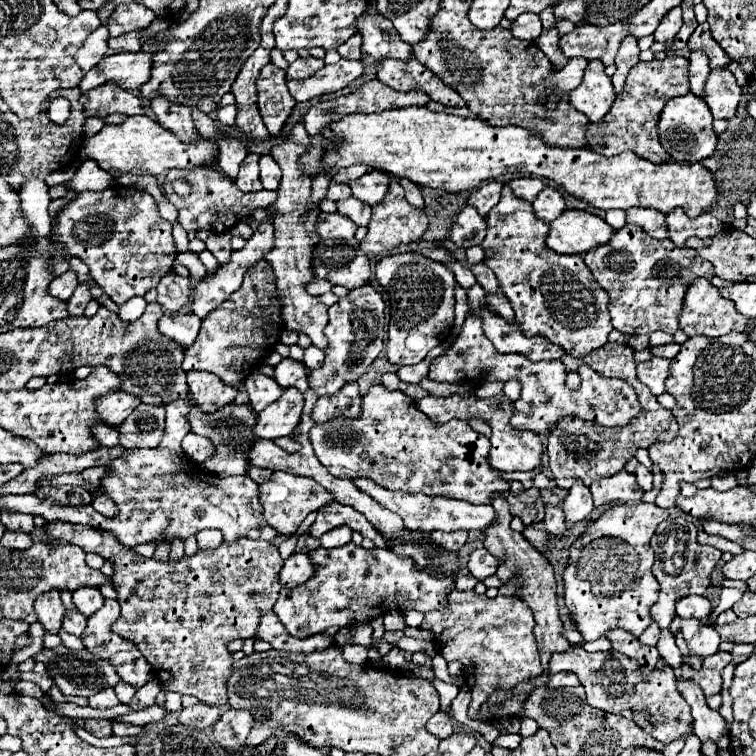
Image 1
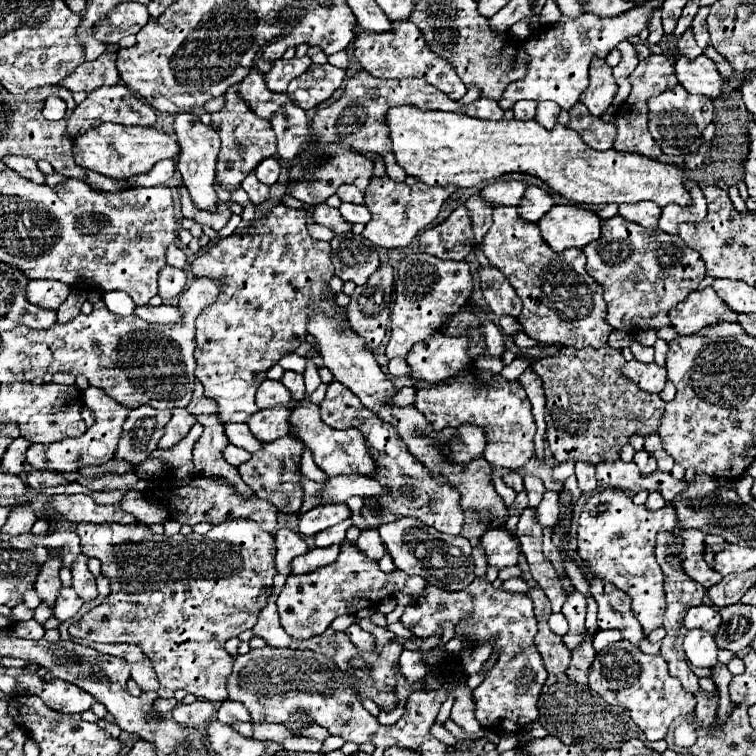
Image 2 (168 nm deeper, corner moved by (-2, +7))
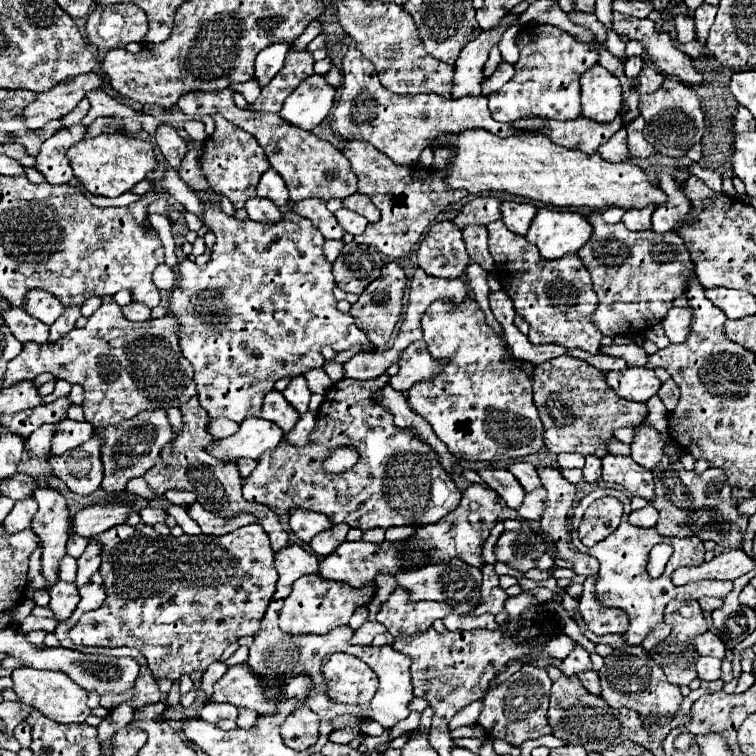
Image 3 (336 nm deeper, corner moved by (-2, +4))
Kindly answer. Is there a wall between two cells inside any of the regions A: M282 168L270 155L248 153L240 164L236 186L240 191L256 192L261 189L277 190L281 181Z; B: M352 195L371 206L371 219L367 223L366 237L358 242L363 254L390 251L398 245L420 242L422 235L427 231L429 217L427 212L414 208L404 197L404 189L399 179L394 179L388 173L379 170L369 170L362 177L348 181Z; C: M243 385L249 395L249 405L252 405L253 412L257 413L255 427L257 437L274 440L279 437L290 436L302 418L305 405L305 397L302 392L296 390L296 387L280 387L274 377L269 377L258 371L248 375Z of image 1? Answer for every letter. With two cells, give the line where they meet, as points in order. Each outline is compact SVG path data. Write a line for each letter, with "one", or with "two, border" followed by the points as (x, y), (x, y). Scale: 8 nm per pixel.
A: two, border (261, 156), (258, 161), (258, 174), (259, 181), (263, 187)
B: two, border (392, 177), (383, 198), (371, 206)
C: two, border (284, 388), (278, 398), (257, 414)

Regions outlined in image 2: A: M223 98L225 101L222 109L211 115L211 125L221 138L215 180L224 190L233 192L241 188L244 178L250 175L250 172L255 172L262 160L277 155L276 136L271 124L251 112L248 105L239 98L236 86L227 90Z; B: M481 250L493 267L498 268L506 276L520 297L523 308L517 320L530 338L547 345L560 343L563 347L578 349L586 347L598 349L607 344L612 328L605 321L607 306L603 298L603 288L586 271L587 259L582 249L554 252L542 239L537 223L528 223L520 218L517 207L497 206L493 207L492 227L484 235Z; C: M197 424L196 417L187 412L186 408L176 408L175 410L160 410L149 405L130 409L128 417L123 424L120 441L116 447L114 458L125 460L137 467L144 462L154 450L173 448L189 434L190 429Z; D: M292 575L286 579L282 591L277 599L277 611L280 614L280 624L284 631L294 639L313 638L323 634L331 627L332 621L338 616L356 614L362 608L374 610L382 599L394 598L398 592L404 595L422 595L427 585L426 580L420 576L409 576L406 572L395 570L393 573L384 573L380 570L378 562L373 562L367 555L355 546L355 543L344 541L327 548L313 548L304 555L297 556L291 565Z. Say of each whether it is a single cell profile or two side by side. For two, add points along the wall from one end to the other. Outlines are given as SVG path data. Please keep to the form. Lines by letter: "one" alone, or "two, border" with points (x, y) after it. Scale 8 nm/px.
A: one
B: one
C: two, border (171, 410), (171, 416), (163, 427), (163, 434), (159, 438), (158, 448)
D: two, border (342, 543), (337, 558), (331, 563), (311, 571), (292, 575)

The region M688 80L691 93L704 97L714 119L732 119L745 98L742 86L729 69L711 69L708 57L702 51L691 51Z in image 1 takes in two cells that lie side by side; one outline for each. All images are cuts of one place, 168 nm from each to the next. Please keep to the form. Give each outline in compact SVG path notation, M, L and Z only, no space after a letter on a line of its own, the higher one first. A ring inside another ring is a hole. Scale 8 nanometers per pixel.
M691 51L689 59L688 80L690 83L691 93L704 97L705 84L711 70L708 57L702 51Z
M711 69L705 84L705 102L714 119L732 119L737 107L745 98L742 86L729 69Z

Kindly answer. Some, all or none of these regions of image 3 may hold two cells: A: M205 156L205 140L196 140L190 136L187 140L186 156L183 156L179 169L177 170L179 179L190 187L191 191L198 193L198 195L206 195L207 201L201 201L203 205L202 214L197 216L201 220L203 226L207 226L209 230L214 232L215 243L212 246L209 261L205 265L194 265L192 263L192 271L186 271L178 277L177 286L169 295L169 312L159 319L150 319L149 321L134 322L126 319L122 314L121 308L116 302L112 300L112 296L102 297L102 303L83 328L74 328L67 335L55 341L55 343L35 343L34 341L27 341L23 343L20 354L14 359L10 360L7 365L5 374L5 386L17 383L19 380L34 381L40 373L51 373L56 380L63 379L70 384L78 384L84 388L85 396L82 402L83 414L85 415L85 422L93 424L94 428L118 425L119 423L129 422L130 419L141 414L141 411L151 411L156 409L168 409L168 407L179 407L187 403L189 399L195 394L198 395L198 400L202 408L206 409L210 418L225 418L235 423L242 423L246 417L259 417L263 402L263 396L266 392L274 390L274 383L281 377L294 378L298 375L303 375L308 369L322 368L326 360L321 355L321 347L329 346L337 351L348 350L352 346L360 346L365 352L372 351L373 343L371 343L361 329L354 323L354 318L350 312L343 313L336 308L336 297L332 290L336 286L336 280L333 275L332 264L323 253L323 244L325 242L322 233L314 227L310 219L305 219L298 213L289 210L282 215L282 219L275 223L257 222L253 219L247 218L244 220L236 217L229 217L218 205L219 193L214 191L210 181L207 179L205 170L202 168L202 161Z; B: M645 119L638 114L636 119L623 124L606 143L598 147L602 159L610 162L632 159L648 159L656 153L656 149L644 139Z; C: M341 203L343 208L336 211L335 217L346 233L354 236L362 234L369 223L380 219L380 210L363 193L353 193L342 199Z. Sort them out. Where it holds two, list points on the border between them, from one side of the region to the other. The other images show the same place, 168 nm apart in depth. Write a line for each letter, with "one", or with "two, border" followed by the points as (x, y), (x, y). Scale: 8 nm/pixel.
A: two, border (169, 312), (178, 317), (179, 346), (181, 354), (191, 365), (197, 393)
B: two, border (623, 127), (626, 131), (626, 148), (629, 157)
C: two, border (343, 208), (358, 212), (369, 222)

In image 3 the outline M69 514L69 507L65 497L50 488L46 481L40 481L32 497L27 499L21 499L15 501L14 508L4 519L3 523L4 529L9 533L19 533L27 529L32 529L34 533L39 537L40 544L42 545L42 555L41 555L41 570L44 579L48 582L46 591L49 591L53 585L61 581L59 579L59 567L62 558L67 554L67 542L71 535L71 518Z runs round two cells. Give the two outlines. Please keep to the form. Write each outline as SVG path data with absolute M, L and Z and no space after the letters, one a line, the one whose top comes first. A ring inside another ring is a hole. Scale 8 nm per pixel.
M40 481L40 484L36 487L36 490L34 490L32 497L38 505L38 511L33 517L31 529L39 537L40 544L42 545L41 570L44 579L48 582L46 591L49 591L53 585L58 583L58 581L61 581L61 579L58 578L58 565L60 565L62 558L67 554L67 542L72 533L71 518L70 515L68 515L69 507L67 506L65 497L54 490L54 488L50 488L46 481Z
M33 497L15 501L14 508L1 524L9 533L19 533L31 528L37 511L38 505Z

